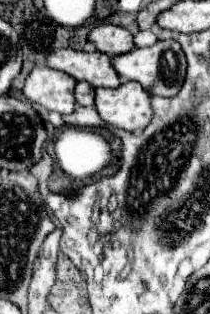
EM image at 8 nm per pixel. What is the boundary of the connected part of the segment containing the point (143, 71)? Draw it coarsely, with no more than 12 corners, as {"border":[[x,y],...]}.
{"border":[[178,41],[112,57],[122,81],[174,97],[186,77]]}

